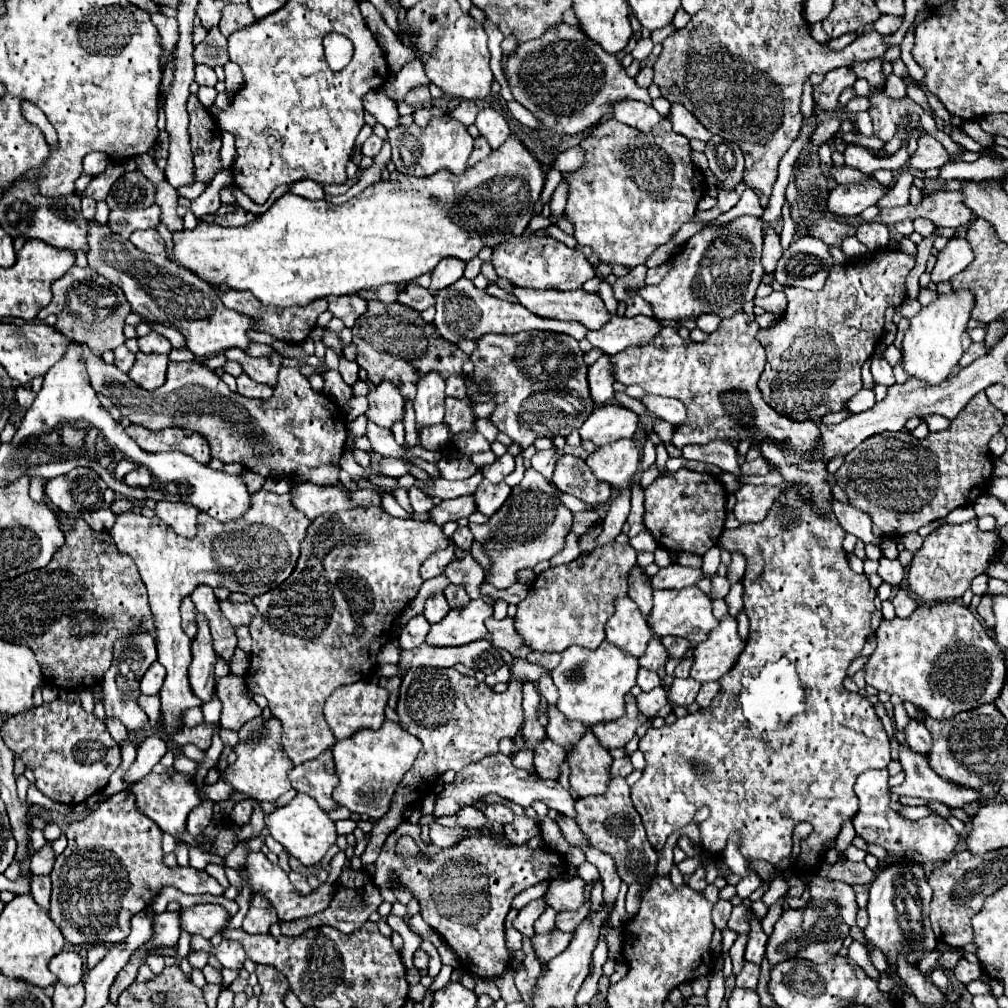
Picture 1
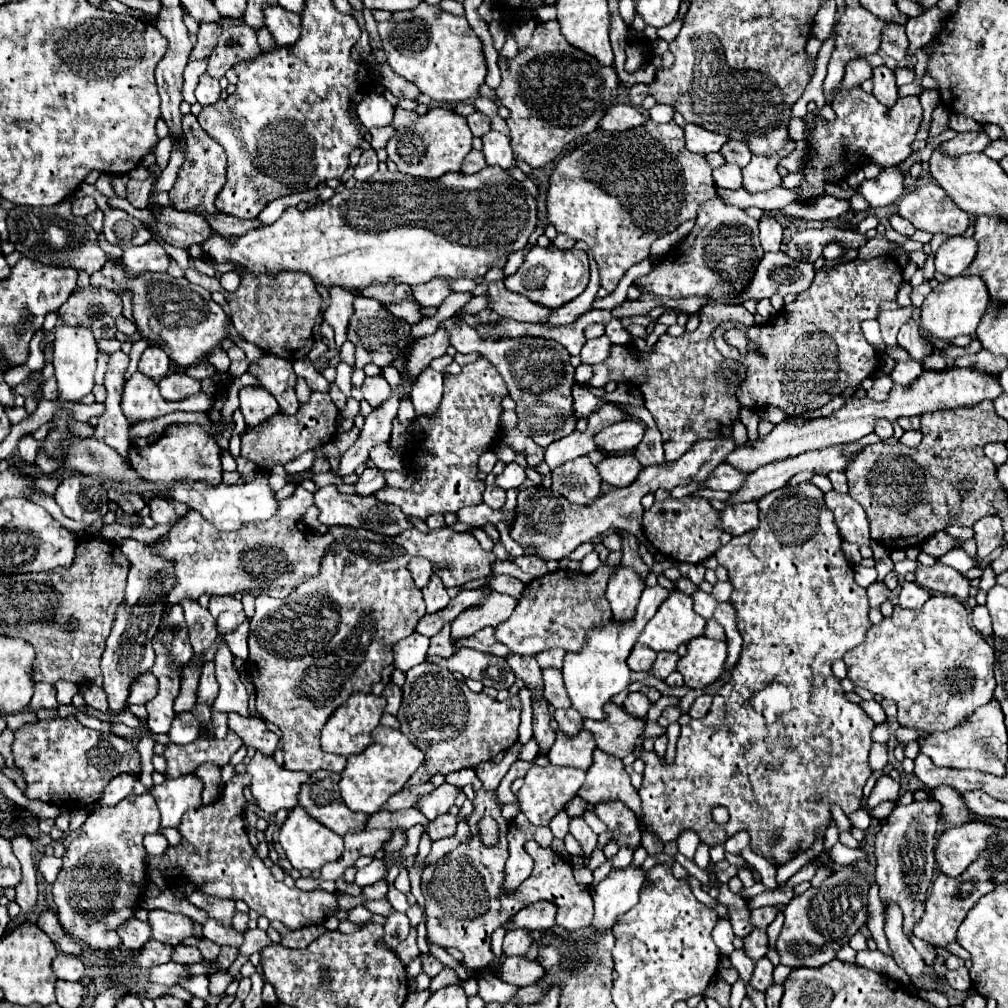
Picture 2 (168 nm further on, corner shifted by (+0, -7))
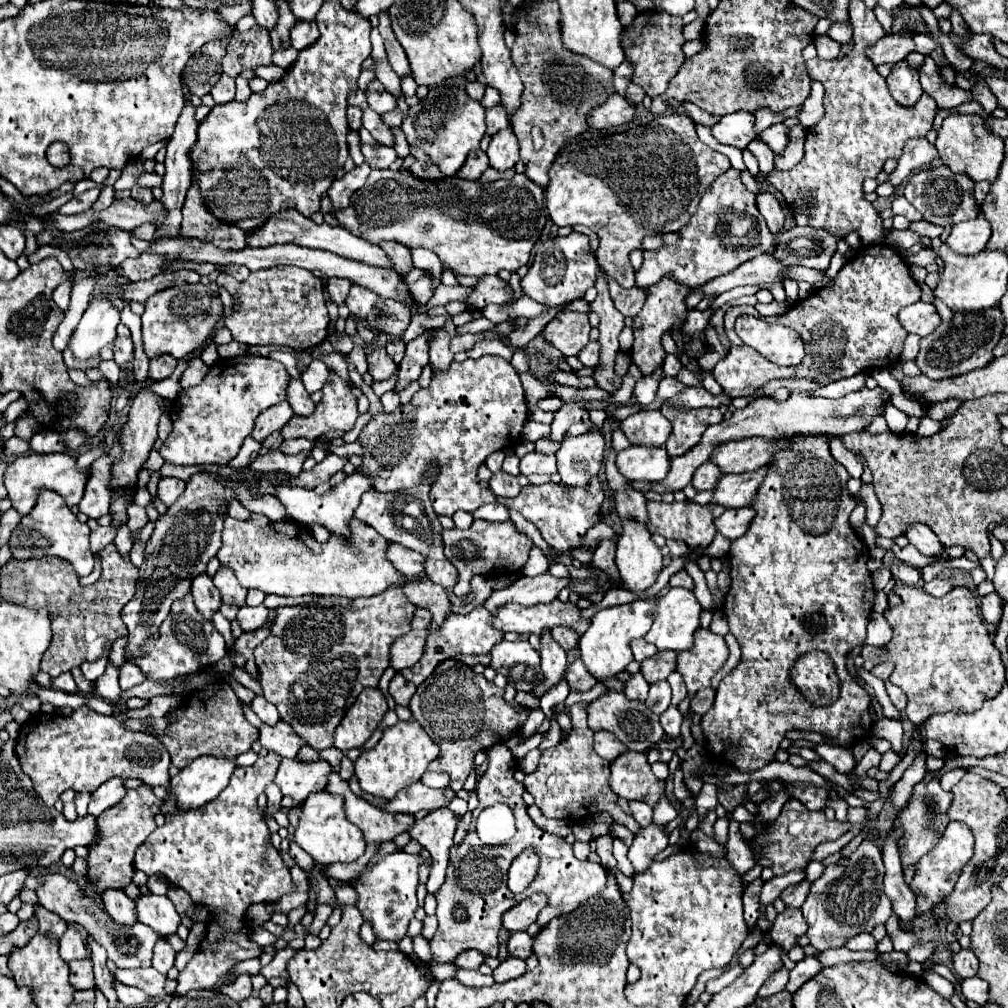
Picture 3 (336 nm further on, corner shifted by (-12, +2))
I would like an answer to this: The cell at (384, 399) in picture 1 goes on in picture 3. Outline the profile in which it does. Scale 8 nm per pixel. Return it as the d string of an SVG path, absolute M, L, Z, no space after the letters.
M383 347L381 349L373 349L367 355L367 363L369 363L369 373L371 373L373 381L385 381L385 379L389 379L397 371L397 365L385 353Z

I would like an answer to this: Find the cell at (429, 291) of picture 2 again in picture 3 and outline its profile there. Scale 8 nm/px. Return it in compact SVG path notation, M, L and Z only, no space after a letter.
M413 269L405 281L409 283L409 291L413 291L413 297L419 299L419 303L427 303L433 293L435 293L435 285L433 285L433 275L427 271L419 271Z

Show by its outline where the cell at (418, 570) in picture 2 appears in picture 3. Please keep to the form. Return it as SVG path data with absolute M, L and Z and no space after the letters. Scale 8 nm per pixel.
M389 543L387 559L393 563L393 567L399 573L403 573L409 579L415 579L417 575L425 575L425 557L417 551L401 547L399 543Z

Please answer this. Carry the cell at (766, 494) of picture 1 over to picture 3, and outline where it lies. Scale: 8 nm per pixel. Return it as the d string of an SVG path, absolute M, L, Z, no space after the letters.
M751 505L739 507L739 509L727 509L721 517L715 519L715 525L721 535L725 535L727 539L733 541L733 539L745 535L753 517L755 517L755 509Z

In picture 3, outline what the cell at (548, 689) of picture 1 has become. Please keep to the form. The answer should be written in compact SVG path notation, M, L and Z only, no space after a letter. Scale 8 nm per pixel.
M575 703L569 709L573 731L571 735L561 741L557 747L551 747L541 753L539 765L533 773L525 775L525 789L535 797L535 805L543 811L545 817L549 819L567 819L567 821L577 821L597 809L609 811L615 823L625 825L633 835L641 829L637 821L621 811L615 801L617 795L609 791L609 763L601 759L593 751L593 731L587 725L587 703Z

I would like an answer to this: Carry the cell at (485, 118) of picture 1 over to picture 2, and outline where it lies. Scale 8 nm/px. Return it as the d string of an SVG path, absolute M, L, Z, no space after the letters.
M491 130L481 140L483 140L483 156L485 156L487 166L499 166L507 170L513 164L511 144L505 134Z

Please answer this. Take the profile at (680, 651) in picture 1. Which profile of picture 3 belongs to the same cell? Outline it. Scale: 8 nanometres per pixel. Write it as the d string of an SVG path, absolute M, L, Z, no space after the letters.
M661 651L655 657L649 657L641 663L641 673L649 683L657 683L661 679L667 679L675 671L675 651Z

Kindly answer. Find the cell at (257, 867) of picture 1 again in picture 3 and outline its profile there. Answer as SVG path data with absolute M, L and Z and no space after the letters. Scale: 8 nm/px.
M267 753L265 757L259 757L251 767L235 767L229 785L219 793L217 799L205 803L197 811L175 811L173 815L167 815L165 825L157 827L145 843L137 849L135 855L135 869L157 875L167 879L169 883L185 889L195 903L201 903L205 907L213 907L213 917L207 925L205 939L199 947L199 953L187 963L187 967L177 977L177 991L185 995L185 991L191 989L213 989L215 985L227 983L225 973L239 961L259 957L261 947L253 941L249 941L247 927L245 927L245 911L251 903L275 903L283 895L289 895L295 891L293 879L289 875L289 867L281 861L279 851L271 845L269 829L265 825L263 815L257 811L257 797L265 791L265 787L273 781L273 775L277 773L281 757L277 753Z

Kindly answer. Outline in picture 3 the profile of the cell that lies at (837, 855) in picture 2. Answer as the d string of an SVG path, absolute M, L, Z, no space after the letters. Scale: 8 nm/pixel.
M827 800L827 807L832 807L835 810L835 818L841 822L847 821L847 812L849 805L844 800Z

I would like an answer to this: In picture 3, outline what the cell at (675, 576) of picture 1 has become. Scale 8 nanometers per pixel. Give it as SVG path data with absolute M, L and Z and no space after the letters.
M649 595L645 599L635 599L627 605L609 607L609 609L599 611L597 615L593 615L591 627L579 639L579 651L581 651L581 661L585 663L587 671L597 681L615 679L621 671L627 669L627 665L633 661L631 641L645 637L645 633L651 629L653 617L655 617L653 611L659 605L659 601L661 601L659 595Z

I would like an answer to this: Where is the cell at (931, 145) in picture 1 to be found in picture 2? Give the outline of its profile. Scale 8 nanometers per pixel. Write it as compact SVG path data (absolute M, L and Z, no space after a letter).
M985 130L977 132L965 132L957 134L953 140L941 144L943 152L949 152L949 156L961 156L967 152L983 152L991 144L991 138L985 134Z

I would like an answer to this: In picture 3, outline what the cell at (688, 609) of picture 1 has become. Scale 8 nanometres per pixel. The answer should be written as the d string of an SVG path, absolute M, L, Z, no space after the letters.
M671 587L657 607L653 627L645 635L659 651L685 651L693 645L693 633L699 629L701 605L693 591Z

